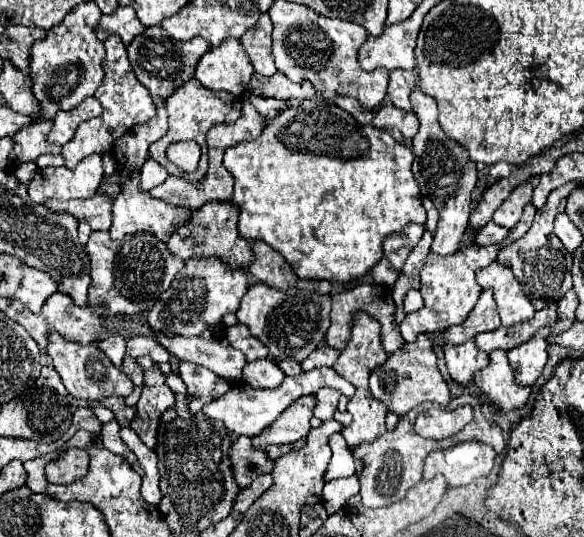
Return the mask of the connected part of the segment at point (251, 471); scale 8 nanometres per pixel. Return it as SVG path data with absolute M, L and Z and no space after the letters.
M250 437L236 439L236 449L230 451L230 461L234 479L240 487L248 487L256 477L270 473L274 467L274 463L266 457L264 451L252 447Z

